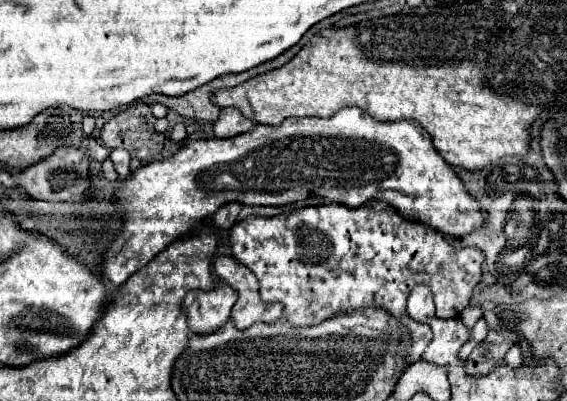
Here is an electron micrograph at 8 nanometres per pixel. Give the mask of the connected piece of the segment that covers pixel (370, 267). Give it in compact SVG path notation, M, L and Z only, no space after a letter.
M323 204L311 208L299 208L281 216L249 216L239 220L231 232L229 242L233 256L253 270L261 284L263 302L281 302L285 306L283 318L293 326L313 326L317 322L329 320L333 314L355 310L359 306L381 306L397 322L409 328L411 332L411 350L409 364L417 362L429 344L431 326L421 324L407 316L407 296L417 284L425 284L433 292L435 316L437 318L457 318L471 300L473 288L483 278L483 252L477 248L463 248L451 244L441 232L427 230L419 222L409 222L393 208L373 210L373 208L349 208L345 204Z

